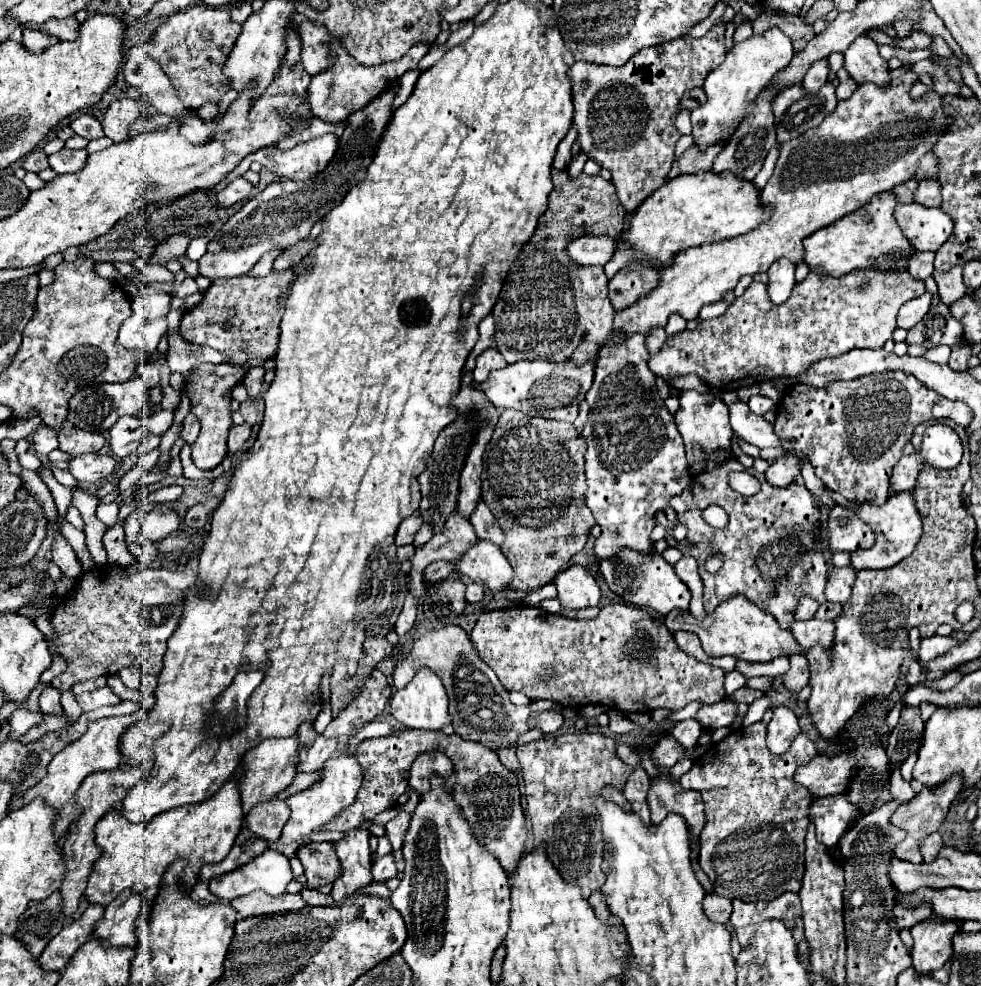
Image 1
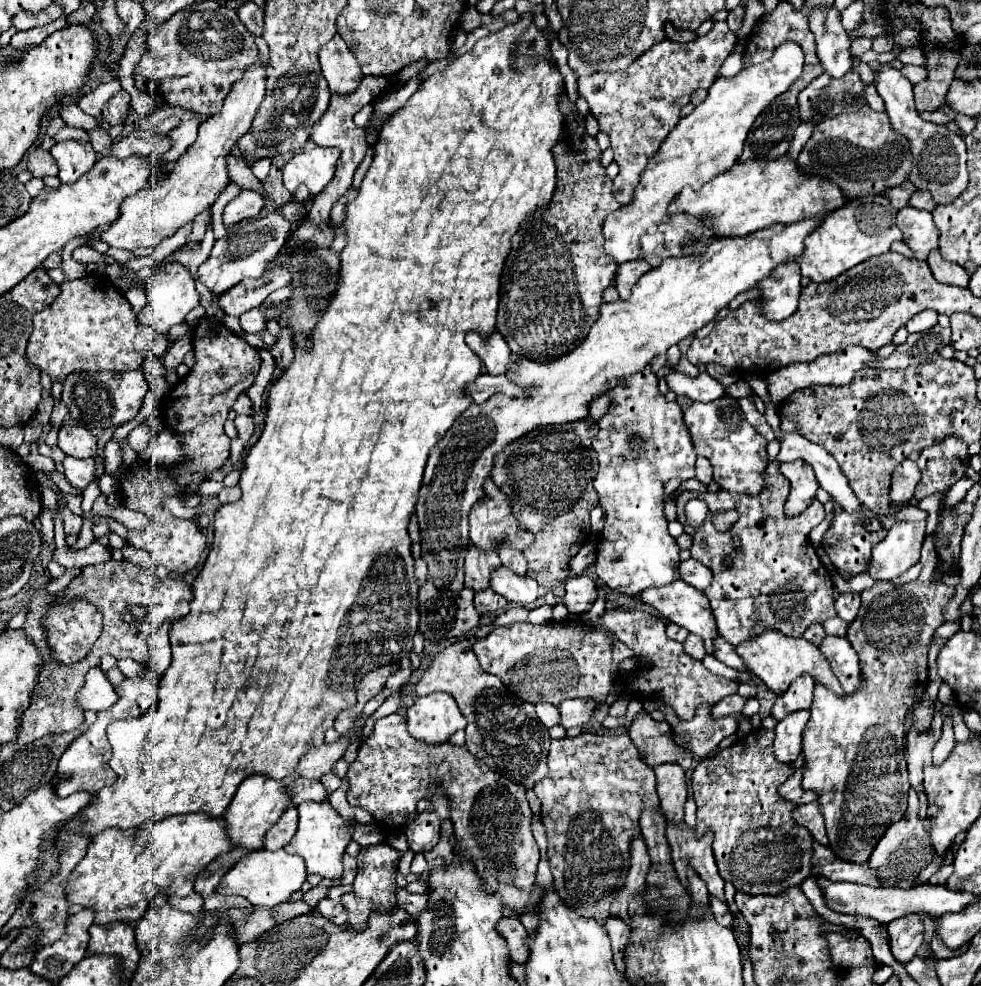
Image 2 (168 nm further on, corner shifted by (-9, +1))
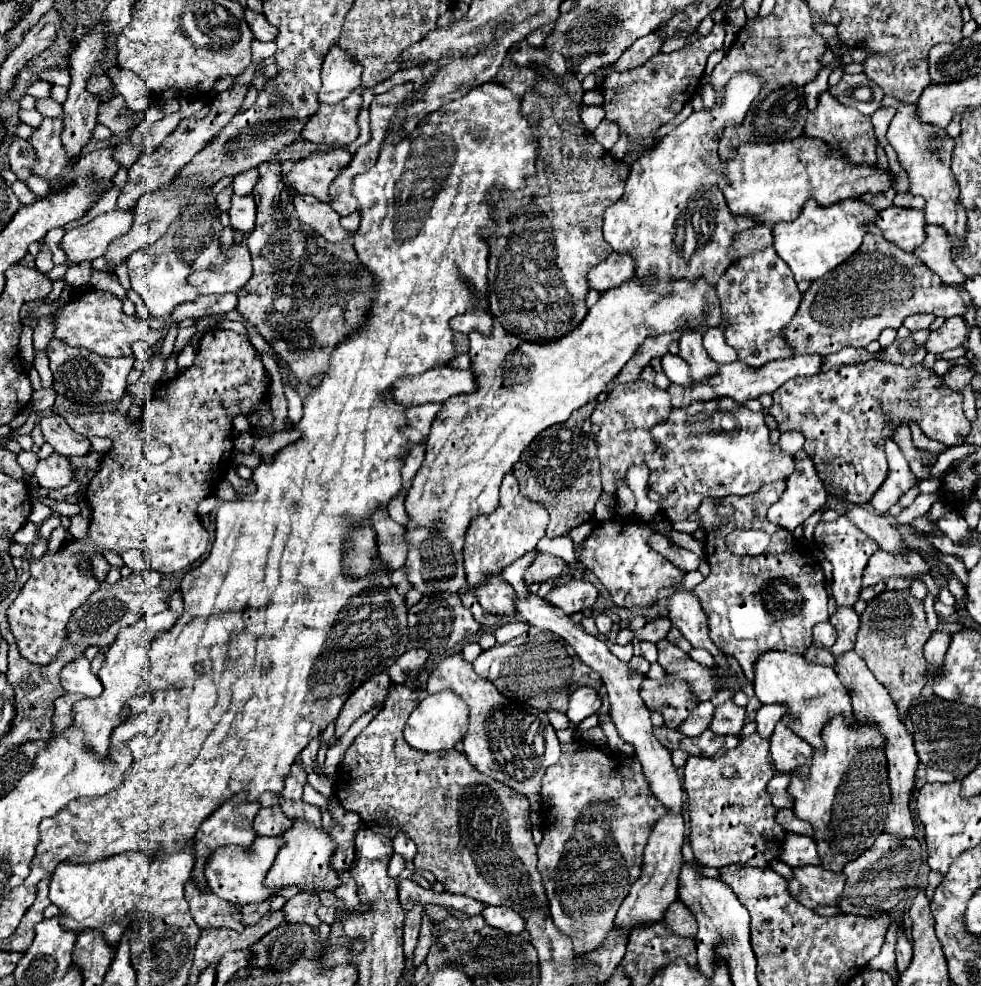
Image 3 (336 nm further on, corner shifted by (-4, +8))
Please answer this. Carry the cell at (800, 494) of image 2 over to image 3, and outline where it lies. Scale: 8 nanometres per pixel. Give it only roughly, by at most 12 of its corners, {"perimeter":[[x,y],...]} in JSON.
{"perimeter":[[803,450],[767,520],[793,532],[827,492]]}

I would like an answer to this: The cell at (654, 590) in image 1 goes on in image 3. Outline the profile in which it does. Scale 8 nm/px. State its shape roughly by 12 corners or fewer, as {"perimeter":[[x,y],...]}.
{"perimeter":[[691,592],[669,598],[669,620],[693,648],[705,648],[727,674],[727,656],[711,642],[705,612]]}

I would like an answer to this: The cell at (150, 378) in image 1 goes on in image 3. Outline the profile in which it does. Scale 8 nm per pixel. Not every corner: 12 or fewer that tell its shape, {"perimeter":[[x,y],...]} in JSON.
{"perimeter":[[145,342],[133,344],[133,368],[145,370],[151,350]]}

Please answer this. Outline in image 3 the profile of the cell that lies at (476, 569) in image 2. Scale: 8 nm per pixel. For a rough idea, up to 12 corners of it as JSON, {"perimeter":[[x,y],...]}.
{"perimeter":[[493,576],[475,592],[479,604],[497,616],[515,614],[515,590]]}

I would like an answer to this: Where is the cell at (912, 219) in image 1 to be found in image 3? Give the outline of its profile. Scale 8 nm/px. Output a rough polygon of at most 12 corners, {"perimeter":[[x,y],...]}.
{"perimeter":[[889,206],[875,224],[913,252],[925,240],[923,210]]}

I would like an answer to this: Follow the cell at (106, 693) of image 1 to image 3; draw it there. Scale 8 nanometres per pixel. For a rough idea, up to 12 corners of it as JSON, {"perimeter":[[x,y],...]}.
{"perimeter":[[85,656],[61,670],[65,692],[95,698],[103,692]]}

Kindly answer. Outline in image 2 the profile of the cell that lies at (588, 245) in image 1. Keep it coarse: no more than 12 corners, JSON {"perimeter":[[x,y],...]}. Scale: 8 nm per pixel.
{"perimeter":[[800,45],[718,77],[650,159],[632,203],[606,217],[614,261],[704,251],[666,215],[738,161],[752,123],[802,73]]}

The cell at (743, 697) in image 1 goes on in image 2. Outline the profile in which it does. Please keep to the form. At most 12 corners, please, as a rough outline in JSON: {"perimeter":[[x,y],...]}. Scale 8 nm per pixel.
{"perimeter":[[738,693],[712,707],[714,717],[742,711],[748,697]]}

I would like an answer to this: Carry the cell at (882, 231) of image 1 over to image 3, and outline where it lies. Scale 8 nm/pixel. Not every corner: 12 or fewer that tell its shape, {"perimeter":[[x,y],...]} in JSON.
{"perimeter":[[819,206],[773,226],[795,282],[813,282],[861,246],[877,210]]}

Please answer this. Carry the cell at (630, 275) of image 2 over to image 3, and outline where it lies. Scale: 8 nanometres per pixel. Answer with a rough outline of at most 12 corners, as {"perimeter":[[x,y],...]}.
{"perimeter":[[613,252],[587,274],[599,294],[619,288],[635,274],[629,254]]}

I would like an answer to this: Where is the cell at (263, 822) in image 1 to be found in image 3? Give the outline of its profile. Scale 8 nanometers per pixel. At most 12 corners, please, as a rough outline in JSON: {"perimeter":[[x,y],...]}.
{"perimeter":[[279,806],[261,808],[255,816],[259,836],[281,836],[293,820]]}

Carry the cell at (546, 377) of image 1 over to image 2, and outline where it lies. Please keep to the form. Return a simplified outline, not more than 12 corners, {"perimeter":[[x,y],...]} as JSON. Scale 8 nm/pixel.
{"perimeter":[[478,375],[466,385],[474,403],[492,395],[522,397],[530,387],[510,381],[506,375]]}

